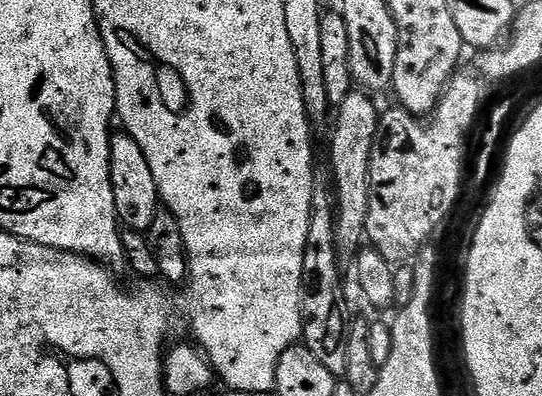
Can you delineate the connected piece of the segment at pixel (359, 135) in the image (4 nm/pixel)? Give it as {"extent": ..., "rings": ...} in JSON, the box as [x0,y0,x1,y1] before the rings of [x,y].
{"extent":[330,88,380,259],"rings":[[[355,88],[344,100],[344,104],[337,107],[334,122],[334,139],[330,142],[330,168],[332,175],[333,197],[336,201],[335,222],[335,248],[338,250],[339,259],[353,259],[358,251],[363,249],[366,238],[366,225],[368,224],[368,204],[370,203],[370,157],[374,143],[378,141],[378,119],[380,110],[374,107],[374,102],[369,93]]]}

